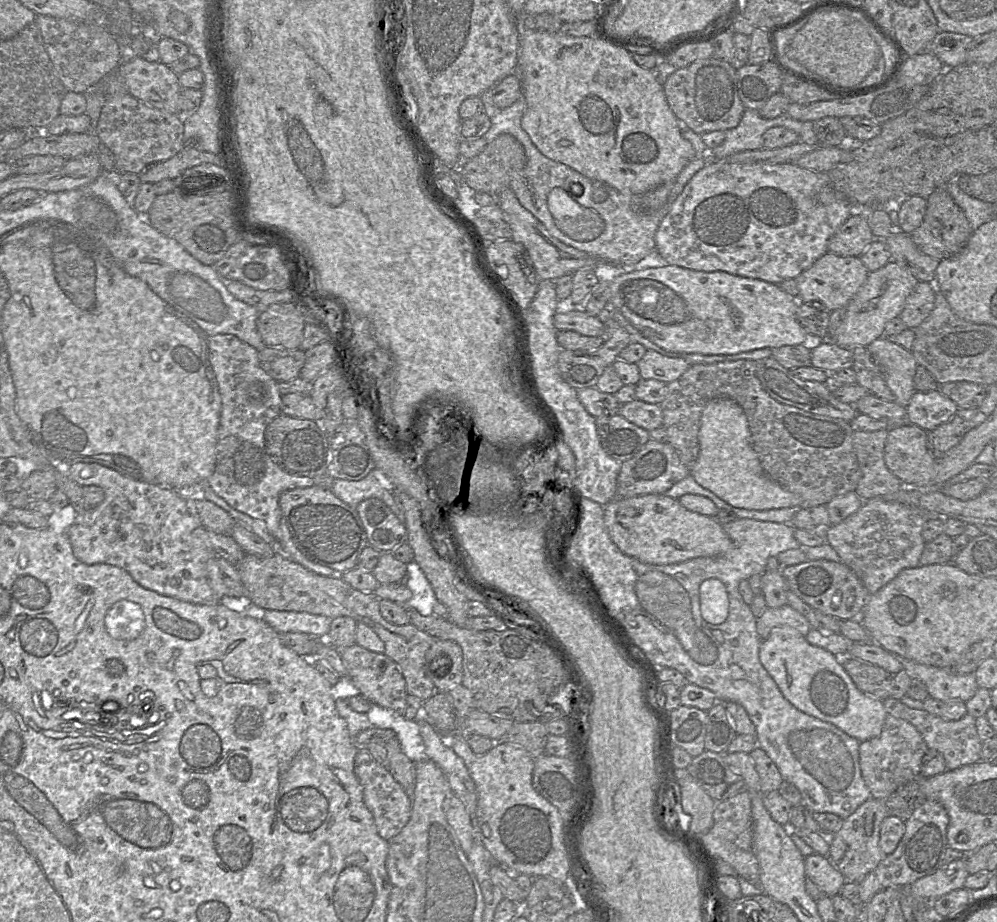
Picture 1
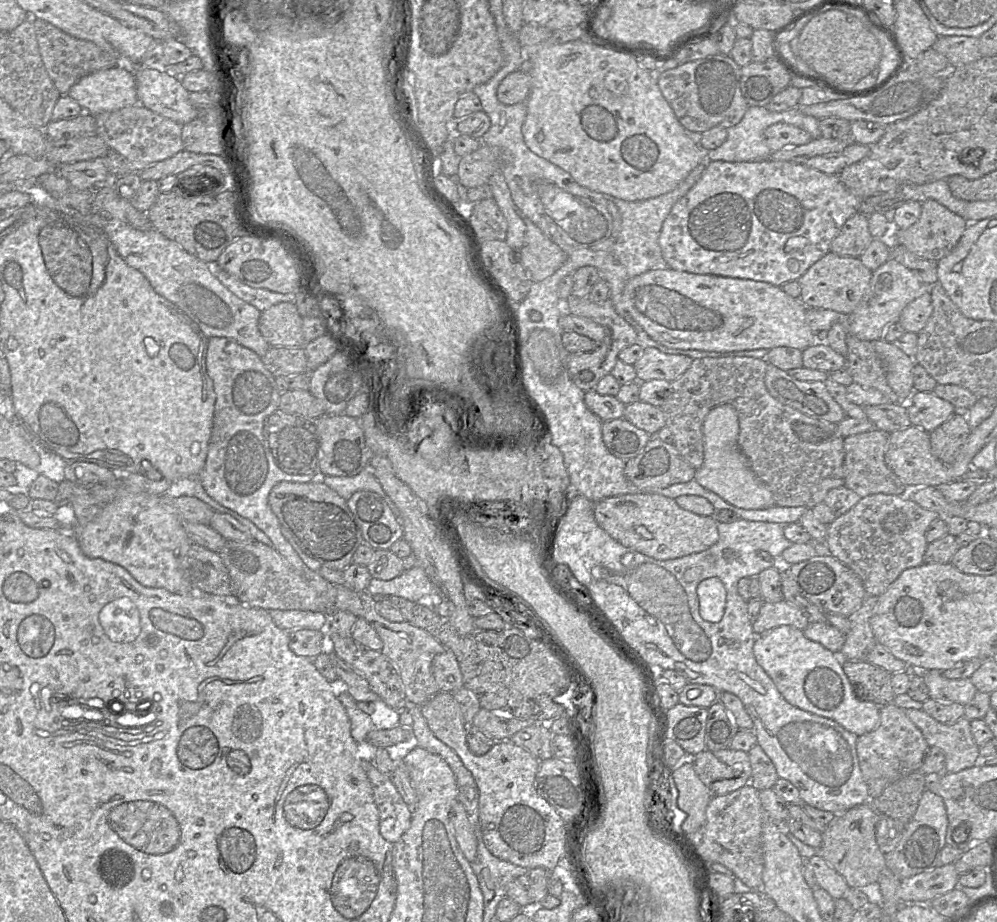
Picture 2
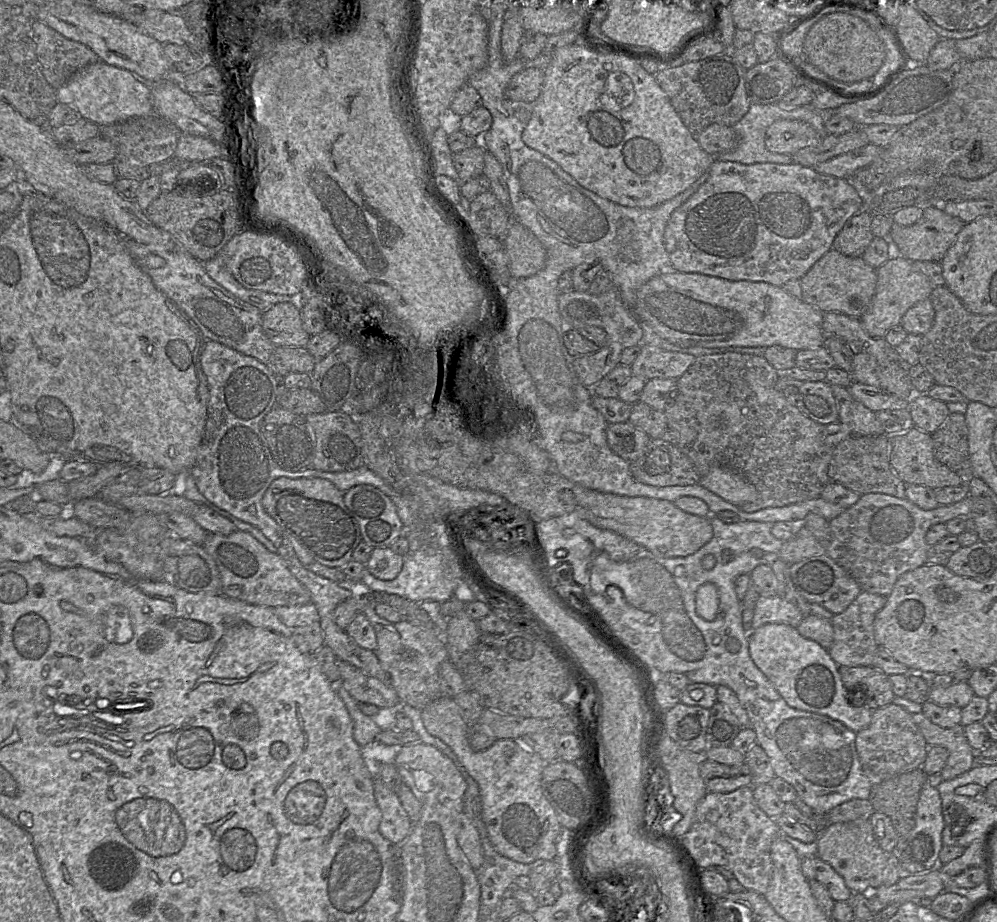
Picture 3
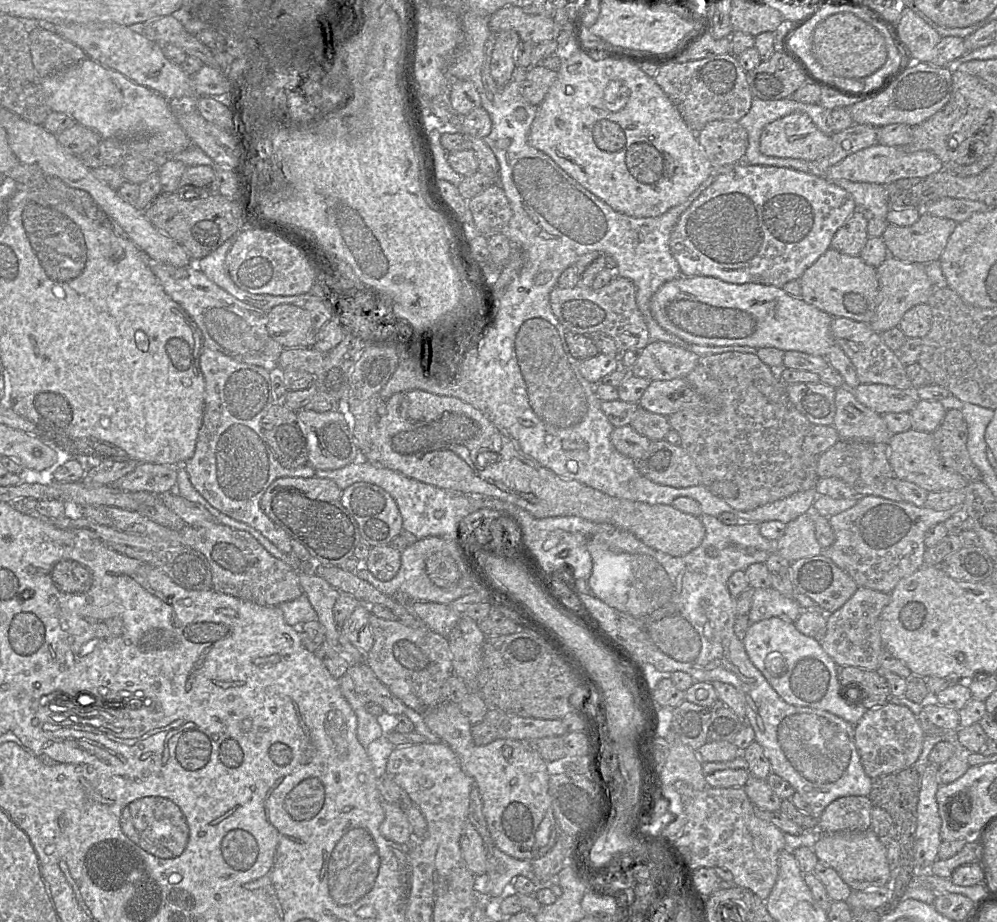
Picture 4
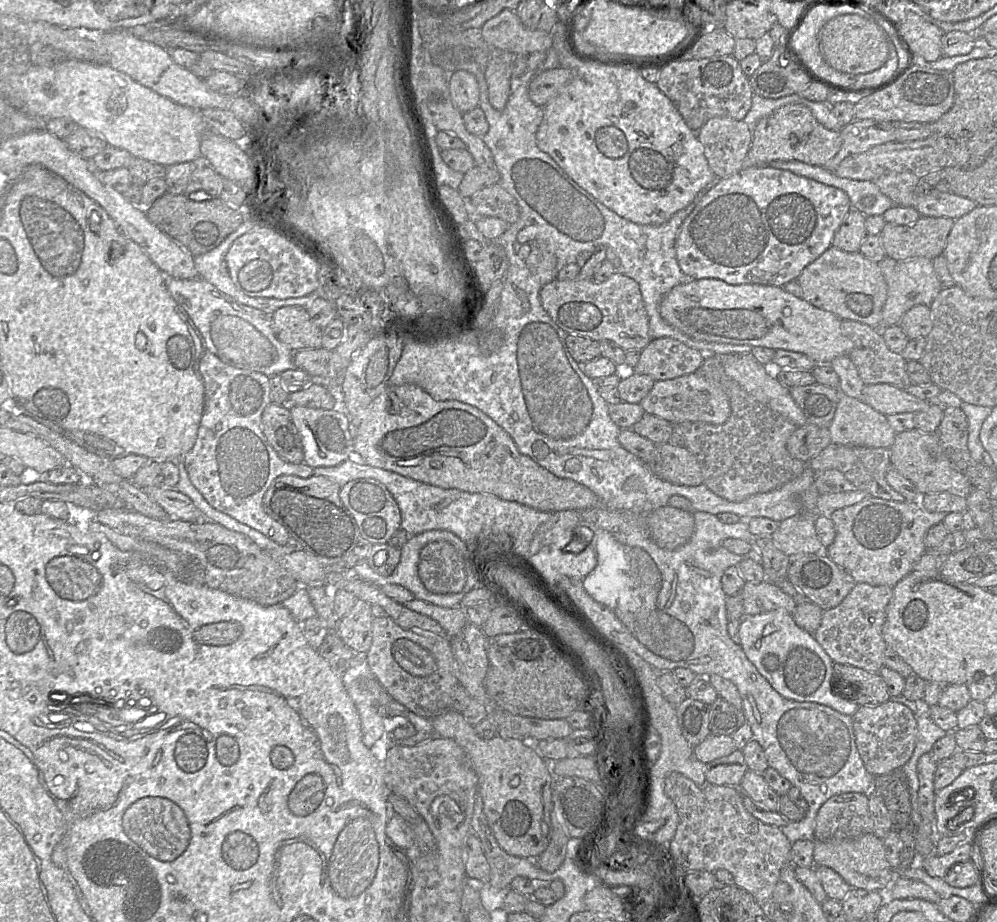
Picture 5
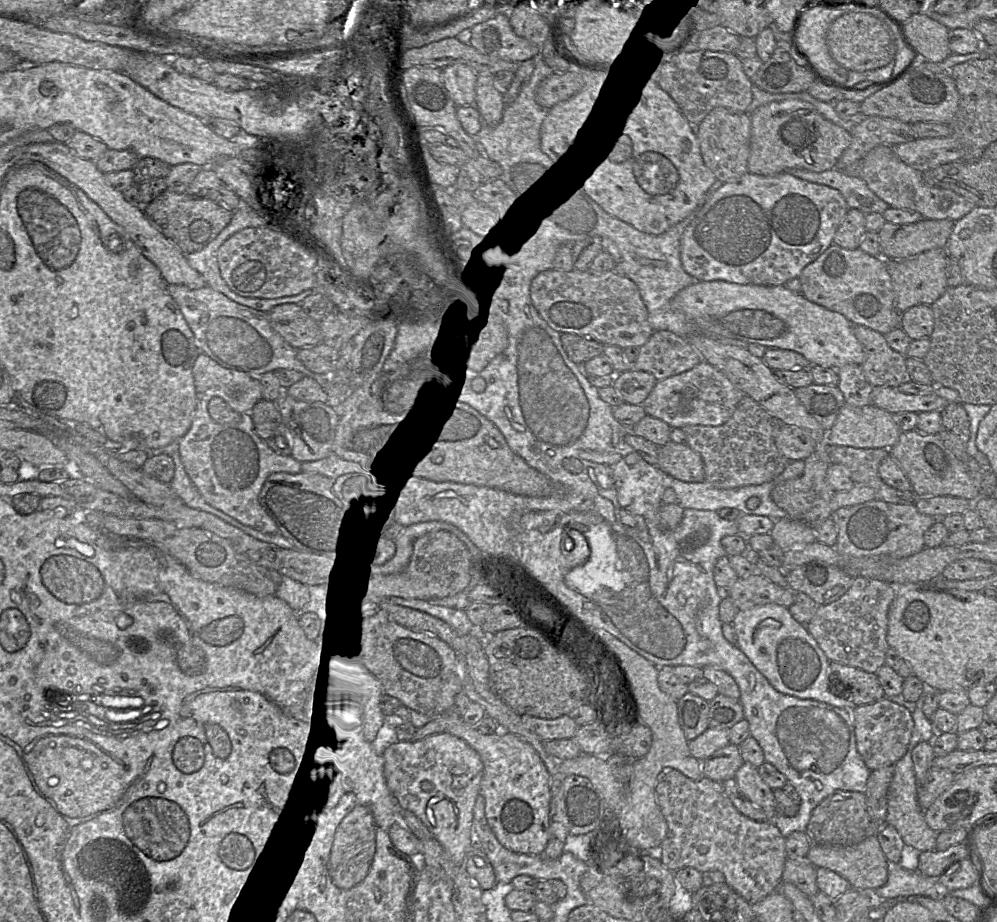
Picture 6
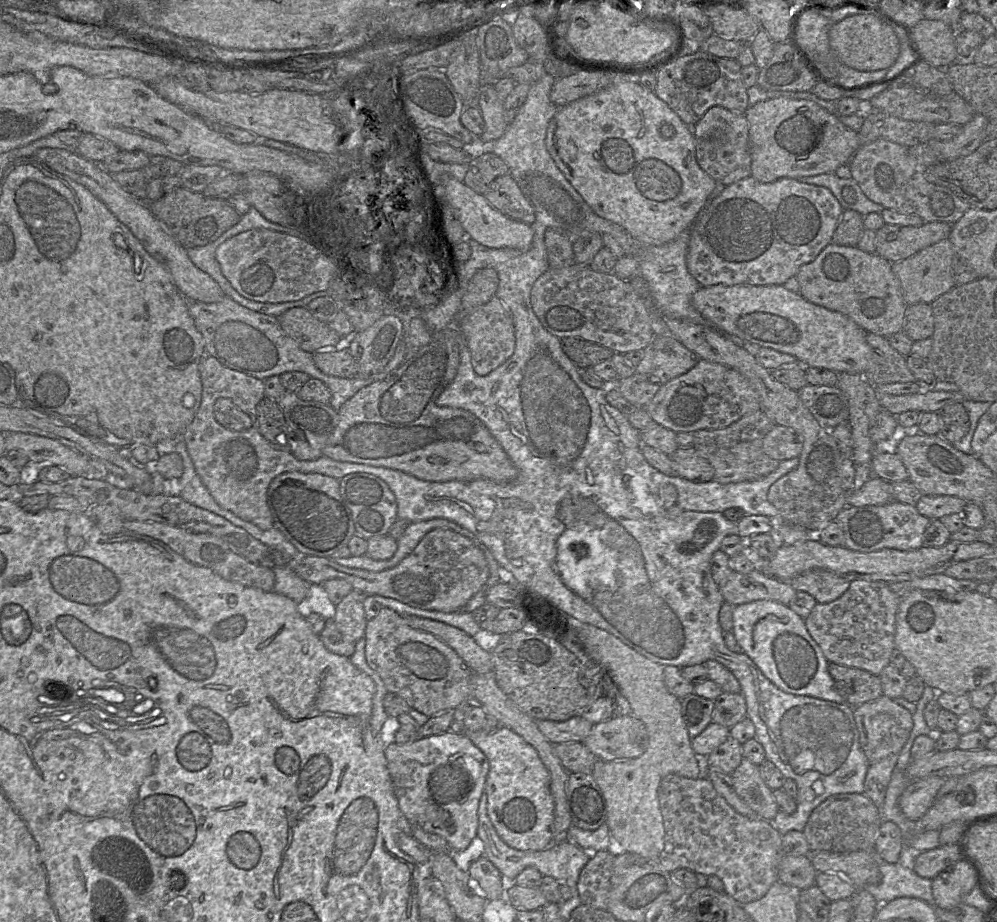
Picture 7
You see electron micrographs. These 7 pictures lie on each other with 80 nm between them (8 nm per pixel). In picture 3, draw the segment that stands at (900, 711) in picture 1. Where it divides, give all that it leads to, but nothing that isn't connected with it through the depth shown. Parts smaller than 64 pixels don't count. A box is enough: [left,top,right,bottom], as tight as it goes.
[912,712,976,780]

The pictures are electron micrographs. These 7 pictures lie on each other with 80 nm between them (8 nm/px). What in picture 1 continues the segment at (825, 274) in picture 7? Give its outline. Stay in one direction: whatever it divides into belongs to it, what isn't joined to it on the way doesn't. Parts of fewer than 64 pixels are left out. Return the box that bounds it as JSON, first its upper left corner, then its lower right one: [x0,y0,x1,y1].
[795,251,868,312]

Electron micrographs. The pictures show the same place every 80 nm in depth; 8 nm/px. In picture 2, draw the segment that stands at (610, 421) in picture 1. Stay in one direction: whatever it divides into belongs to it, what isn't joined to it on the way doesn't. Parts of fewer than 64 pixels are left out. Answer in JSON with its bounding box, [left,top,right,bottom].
[602,418,651,462]

